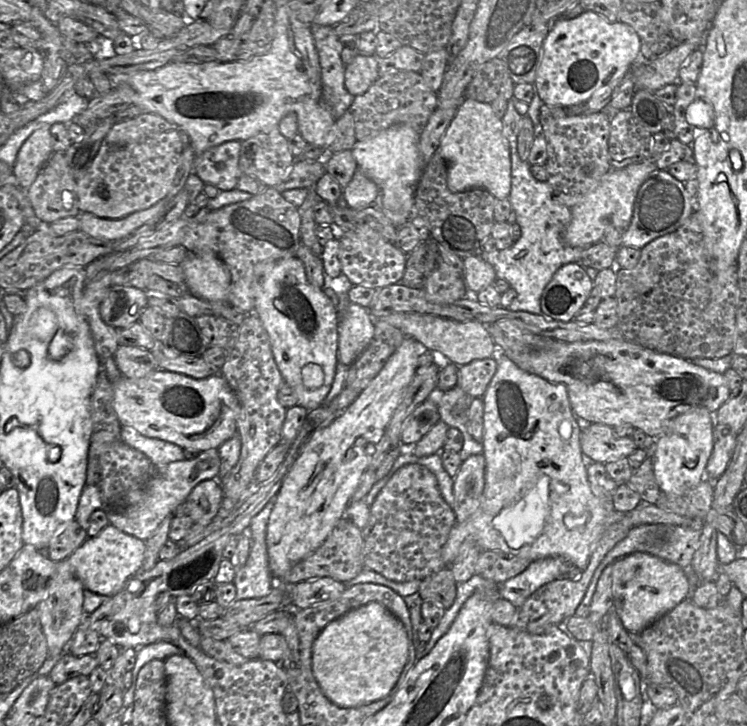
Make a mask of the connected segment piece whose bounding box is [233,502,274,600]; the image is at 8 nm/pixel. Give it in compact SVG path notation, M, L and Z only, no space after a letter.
M274 502L265 505L247 528L250 551L246 563L236 568L233 580L235 600L262 598L269 595L274 587L266 545L266 528L273 507Z

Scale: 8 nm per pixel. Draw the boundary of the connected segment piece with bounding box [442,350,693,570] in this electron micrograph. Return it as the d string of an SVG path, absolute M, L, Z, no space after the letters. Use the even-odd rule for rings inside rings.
M500 350L493 358L498 364L497 371L483 396L482 447L486 463L483 496L476 512L466 521L455 523L452 527L442 549L442 559L446 567L457 558L462 543L467 538L472 538L482 550L502 552L531 562L559 557L584 570L607 527L620 521L624 516L630 517L632 526L654 524L688 527L692 524L692 518L665 511L655 504L642 501L628 512L607 511L592 493L588 482L588 458L581 449L582 427L573 412L566 386L520 369ZM550 480L566 485L568 491L558 495L550 492Z

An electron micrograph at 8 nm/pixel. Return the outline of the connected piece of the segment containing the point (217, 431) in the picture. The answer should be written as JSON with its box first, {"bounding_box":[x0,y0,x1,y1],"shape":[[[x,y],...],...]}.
{"bounding_box":[112,368,240,453],"shape":[[[157,368],[141,378],[121,376],[112,388],[112,405],[120,424],[135,429],[145,437],[201,453],[211,448],[218,449],[237,434],[240,404],[220,374],[196,379]]]}

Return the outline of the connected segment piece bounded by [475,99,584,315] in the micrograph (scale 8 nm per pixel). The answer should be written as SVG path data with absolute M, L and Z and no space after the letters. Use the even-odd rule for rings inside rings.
M507 100L507 110L501 121L511 156L511 190L508 198L515 213L516 223L521 228L521 237L508 249L482 251L475 255L491 264L497 279L507 281L516 291L516 298L508 310L541 315L540 300L544 288L560 267L568 263L580 263L584 249L571 247L564 242L564 231L571 221L571 209L553 198L551 186L547 181L536 180L528 162L522 160L518 154L517 141L521 120L522 116L517 112L513 100Z

